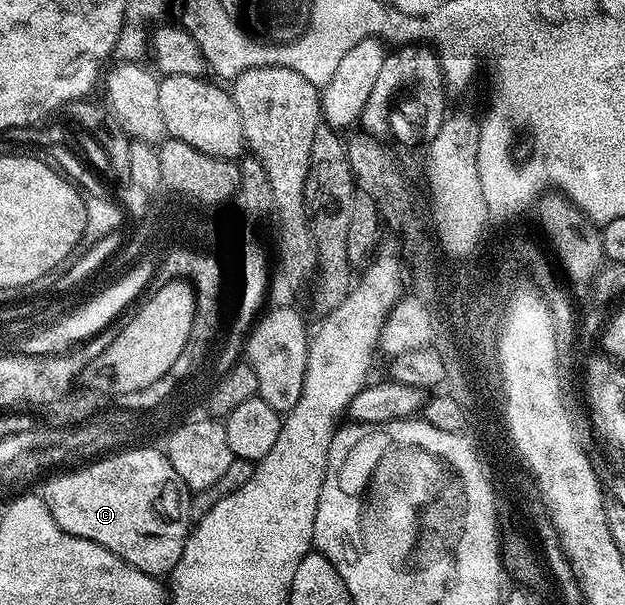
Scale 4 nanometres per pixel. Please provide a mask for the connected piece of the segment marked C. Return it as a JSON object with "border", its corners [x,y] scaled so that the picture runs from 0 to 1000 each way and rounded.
{"border":[[[221,745],[214,752],[198,752],[181,764],[162,765],[149,779],[107,785],[90,797],[75,797],[62,805],[62,821],[75,835],[82,855],[107,881],[152,894],[195,927],[206,931],[237,950],[269,952],[283,937],[286,921],[293,921],[296,898],[302,893],[306,860],[302,855],[302,803],[280,782],[275,760],[266,762],[238,745]]]}

